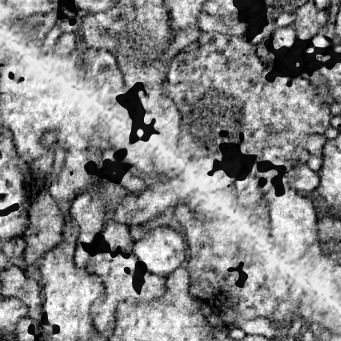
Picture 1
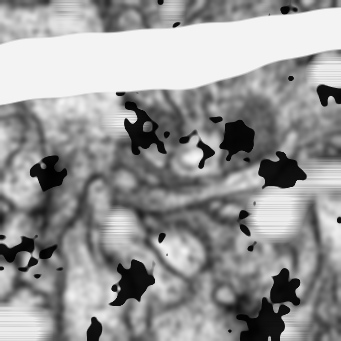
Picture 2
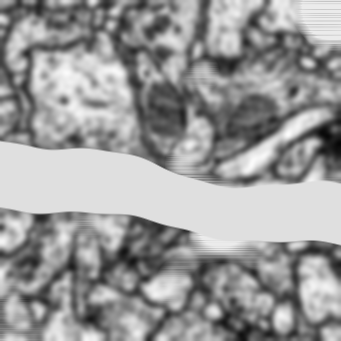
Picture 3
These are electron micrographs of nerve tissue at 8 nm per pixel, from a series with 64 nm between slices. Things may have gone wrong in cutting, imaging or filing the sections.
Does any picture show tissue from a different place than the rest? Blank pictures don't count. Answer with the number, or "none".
none

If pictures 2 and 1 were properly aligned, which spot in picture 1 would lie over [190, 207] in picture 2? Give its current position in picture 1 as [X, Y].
[174, 207]

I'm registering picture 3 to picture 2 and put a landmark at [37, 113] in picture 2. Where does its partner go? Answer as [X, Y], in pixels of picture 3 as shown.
[32, 93]

